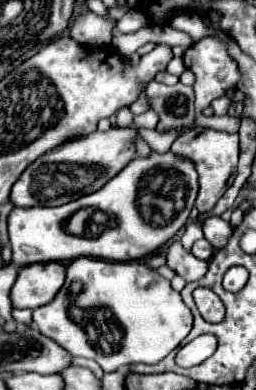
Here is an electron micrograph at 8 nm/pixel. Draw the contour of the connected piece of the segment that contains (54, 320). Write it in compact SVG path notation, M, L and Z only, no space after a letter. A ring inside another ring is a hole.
M77 257L67 267L67 279L57 297L35 309L35 325L37 329L59 343L63 349L67 349L73 357L85 357L97 361L105 373L117 371L123 365L133 363L159 363L163 357L167 357L173 349L179 347L179 343L189 335L193 327L193 315L189 307L183 303L181 295L171 287L171 283L143 261L106 261L93 257ZM149 275L151 281L143 287L139 287L139 277Z

